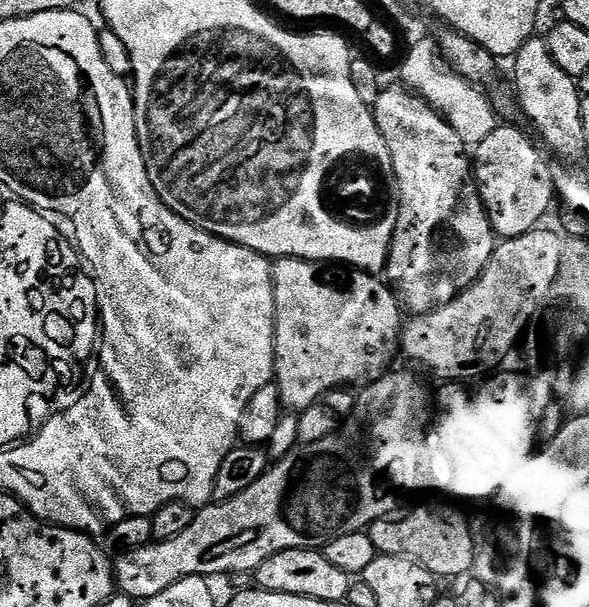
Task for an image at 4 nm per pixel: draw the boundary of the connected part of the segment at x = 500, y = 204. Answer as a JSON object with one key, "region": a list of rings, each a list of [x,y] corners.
{"region":[[[497,125],[493,133],[474,144],[473,183],[491,229],[500,240],[516,239],[536,230],[539,218],[553,203],[552,174],[528,135],[515,127]]]}

